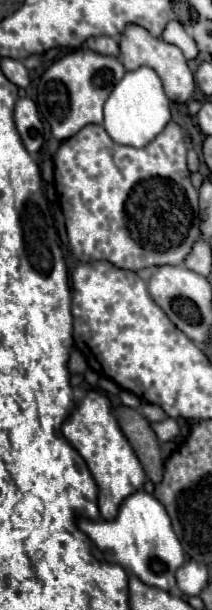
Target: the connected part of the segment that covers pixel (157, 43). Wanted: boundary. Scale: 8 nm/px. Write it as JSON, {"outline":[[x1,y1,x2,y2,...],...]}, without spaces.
{"outline":[[133,24,127,26,127,30,121,34,119,40,121,40,119,42,119,48,121,48,119,60,121,60,121,64,125,64,125,70,137,70,141,66,153,68,157,72,157,76,161,78,161,82,163,82,165,94,173,102,183,104,183,102,187,102,193,96,193,92,195,92,195,78,193,78,193,74,191,74,191,70,187,66,187,60,185,60,183,52,177,46,167,44,161,38,153,38,145,28,133,26]]}

